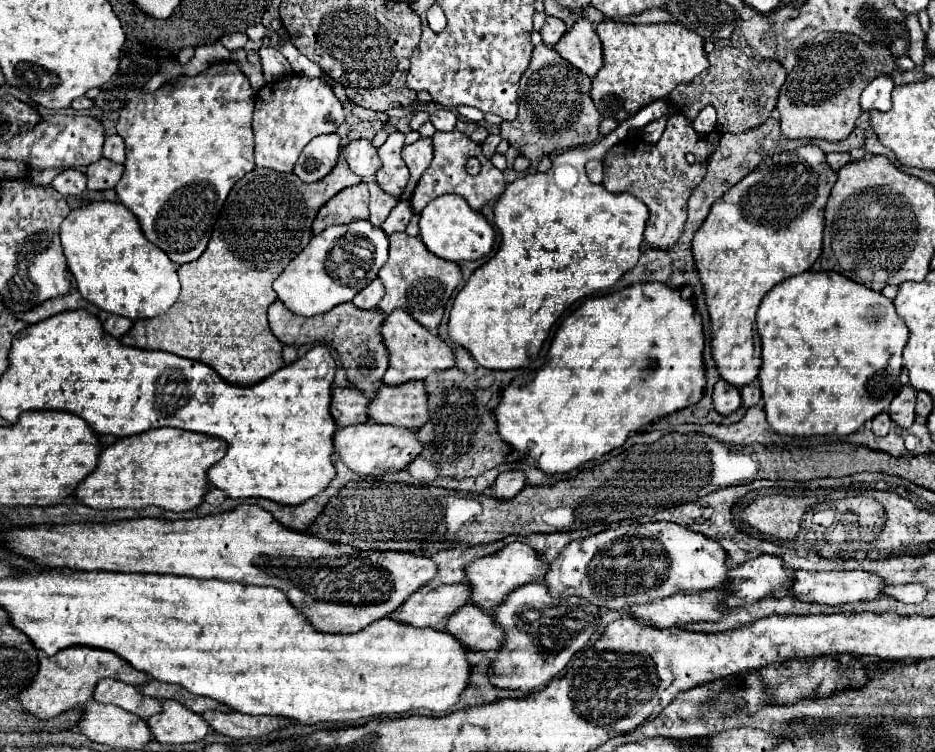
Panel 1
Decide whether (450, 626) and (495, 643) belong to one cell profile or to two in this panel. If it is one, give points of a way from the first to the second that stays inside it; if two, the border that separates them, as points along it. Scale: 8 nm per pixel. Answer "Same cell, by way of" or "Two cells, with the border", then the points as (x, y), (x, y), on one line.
Same cell, by way of (473, 638)

